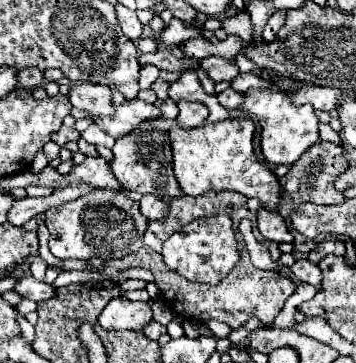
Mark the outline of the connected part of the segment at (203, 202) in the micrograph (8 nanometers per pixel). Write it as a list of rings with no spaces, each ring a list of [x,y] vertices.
[[[207,191],[199,197],[179,197],[171,203],[181,203],[181,217],[207,217],[207,215],[219,215],[225,213],[233,219],[233,223],[239,223],[241,219],[250,219],[257,223],[257,216],[247,209],[247,197],[239,195],[235,191]]]

